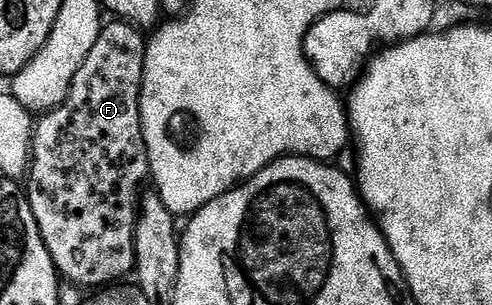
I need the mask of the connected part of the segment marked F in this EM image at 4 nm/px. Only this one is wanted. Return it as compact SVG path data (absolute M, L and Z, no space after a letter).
M123 21L101 26L94 49L74 73L68 96L52 111L45 111L32 128L32 150L26 172L28 204L38 221L46 249L65 284L77 289L103 289L119 284L135 268L135 225L140 213L144 182L150 179L144 121L140 113L140 90L144 84L146 35Z

